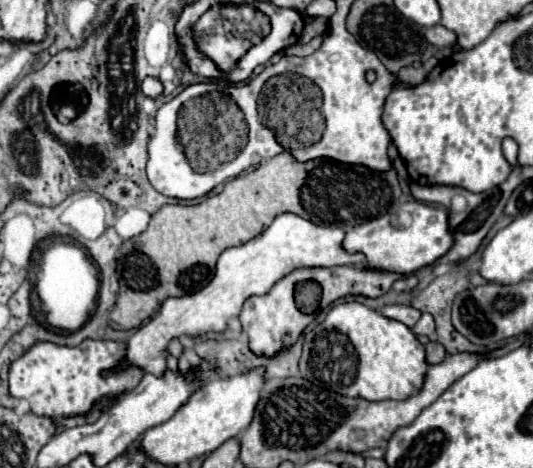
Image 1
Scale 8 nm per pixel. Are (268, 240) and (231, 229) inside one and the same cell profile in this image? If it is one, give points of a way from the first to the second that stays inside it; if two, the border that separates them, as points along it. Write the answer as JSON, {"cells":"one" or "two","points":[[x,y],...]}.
{"cells":"two","points":[[216,266],[224,250],[241,246],[248,242],[248,240],[252,240],[260,232],[263,232],[277,215],[292,213],[300,216]]}

